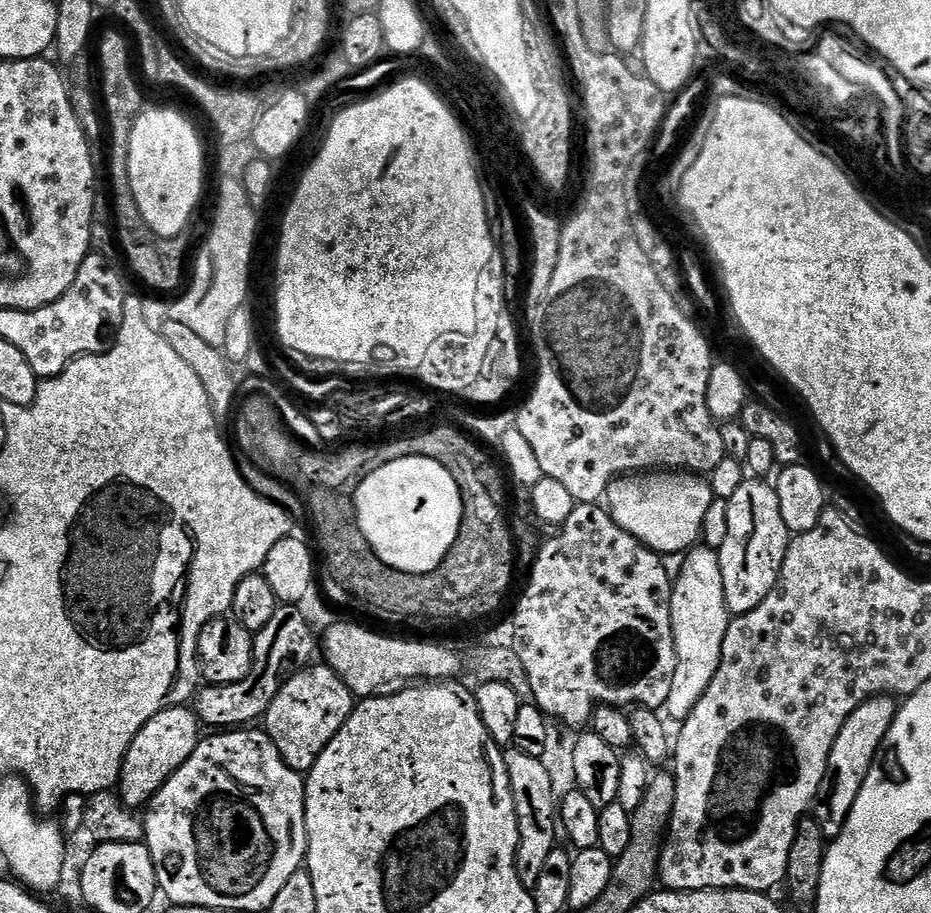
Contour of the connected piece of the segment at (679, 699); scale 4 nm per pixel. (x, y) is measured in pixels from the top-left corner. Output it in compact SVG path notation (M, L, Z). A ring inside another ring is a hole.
M696 546L683 557L680 573L675 573L672 585L672 629L676 647L674 686L666 712L682 722L697 708L714 674L720 668L722 642L726 638L730 613L722 586L719 555L707 546ZM685 559L685 560L684 560ZM669 712L669 713L668 713Z

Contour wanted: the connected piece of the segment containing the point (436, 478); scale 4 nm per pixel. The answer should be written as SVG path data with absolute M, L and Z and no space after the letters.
M421 456L398 458L397 460L391 460L389 464L382 464L371 469L364 479L361 480L354 497L358 532L359 535L366 538L366 542L376 551L378 558L382 558L382 562L386 562L386 566L390 566L394 570L402 570L406 574L426 574L435 569L441 559L447 557L448 550L456 545L458 526L464 521L464 502L465 499L461 493L460 486L452 476L452 472L446 470L446 466L442 466L430 458L422 458Z

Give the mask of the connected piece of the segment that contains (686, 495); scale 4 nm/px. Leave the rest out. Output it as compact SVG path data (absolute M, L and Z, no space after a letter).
M652 470L647 474L625 474L613 480L606 493L606 507L614 522L618 522L622 530L634 534L634 538L641 540L647 548L661 554L684 554L701 539L706 510L710 510L713 499L712 485L703 475L683 470Z

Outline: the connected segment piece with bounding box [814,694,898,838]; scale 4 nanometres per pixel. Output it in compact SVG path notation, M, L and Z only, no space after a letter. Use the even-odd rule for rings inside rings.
M885 694L867 700L862 706L858 706L858 710L854 710L854 714L850 714L850 718L846 718L846 726L842 726L834 742L834 750L830 750L826 774L822 778L822 786L814 801L814 819L826 838L835 838L842 830L850 810L854 810L858 790L862 790L866 774L870 774L872 765L876 763L876 757L884 748L884 739L897 711L897 701Z

